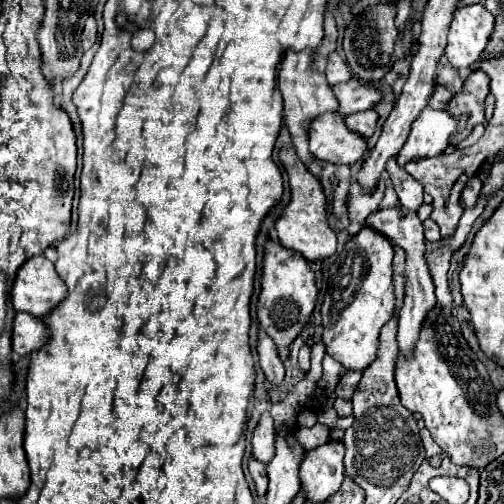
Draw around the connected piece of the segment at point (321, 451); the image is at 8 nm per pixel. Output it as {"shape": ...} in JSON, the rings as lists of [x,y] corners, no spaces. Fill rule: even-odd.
{"shape":[[[332,441],[306,453],[300,465],[300,481],[306,501],[324,503],[340,489],[344,479],[342,459],[344,445]]]}

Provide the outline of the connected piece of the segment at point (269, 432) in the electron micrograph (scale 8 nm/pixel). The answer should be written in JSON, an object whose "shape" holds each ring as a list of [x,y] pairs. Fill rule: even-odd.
{"shape":[[[264,413],[258,425],[260,427],[252,435],[252,457],[256,457],[256,461],[266,465],[266,461],[274,457],[274,443],[276,443],[276,429],[270,413]]]}

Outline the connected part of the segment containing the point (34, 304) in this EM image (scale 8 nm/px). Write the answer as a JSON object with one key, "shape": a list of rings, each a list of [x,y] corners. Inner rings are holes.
{"shape":[[[36,255],[20,267],[10,299],[16,311],[44,319],[66,297],[66,293],[68,287],[60,281],[54,263],[44,255]]]}

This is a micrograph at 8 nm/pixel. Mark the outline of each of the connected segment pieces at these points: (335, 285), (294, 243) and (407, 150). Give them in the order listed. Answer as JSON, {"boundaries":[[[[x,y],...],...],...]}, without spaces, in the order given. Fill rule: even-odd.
{"boundaries":[[[[364,225],[360,233],[352,235],[330,267],[328,291],[322,303],[322,339],[328,355],[344,365],[344,369],[364,371],[376,359],[376,341],[380,329],[394,315],[394,283],[392,283],[394,245],[388,237],[380,237],[374,229]]],[[[282,147],[280,149],[280,161],[282,161],[282,165],[284,165],[286,173],[288,173],[290,189],[292,189],[290,205],[282,211],[282,215],[280,215],[278,223],[276,223],[280,243],[284,247],[300,253],[310,263],[332,257],[336,253],[336,233],[330,229],[330,225],[326,221],[326,197],[324,197],[320,181],[298,159],[294,147]]],[[[424,107],[412,123],[408,141],[396,155],[398,165],[404,167],[410,161],[444,153],[450,145],[450,137],[460,131],[464,131],[464,117],[452,117],[446,111]]]]}

